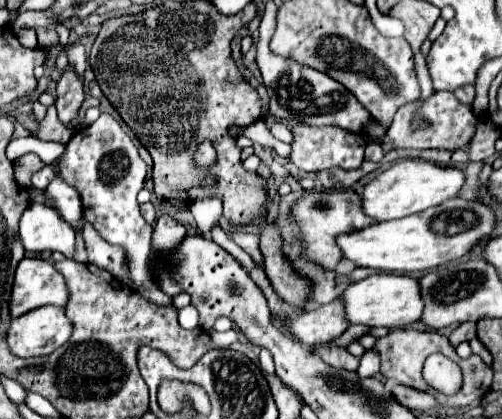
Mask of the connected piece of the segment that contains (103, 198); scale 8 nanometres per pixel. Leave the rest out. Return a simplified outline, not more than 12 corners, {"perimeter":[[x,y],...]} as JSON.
{"perimeter":[[111,115],[67,143],[83,215],[127,251],[143,299],[173,307],[147,257],[145,161]]}

